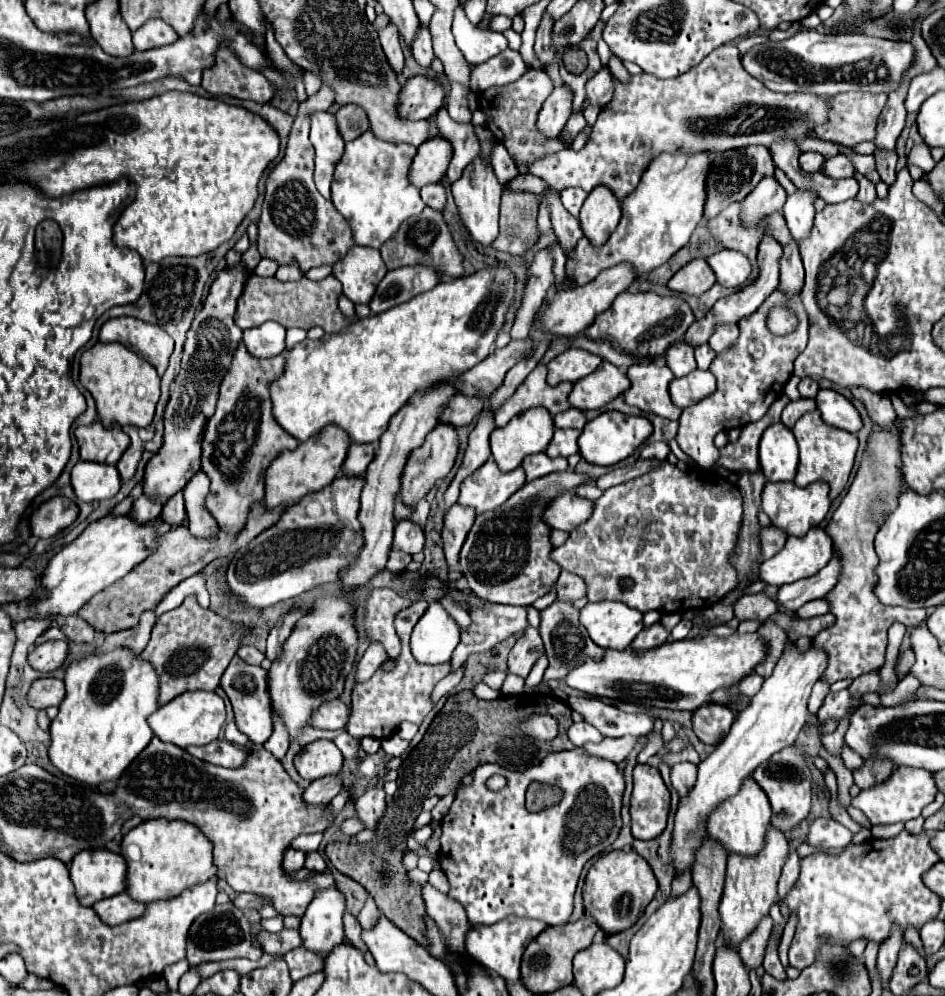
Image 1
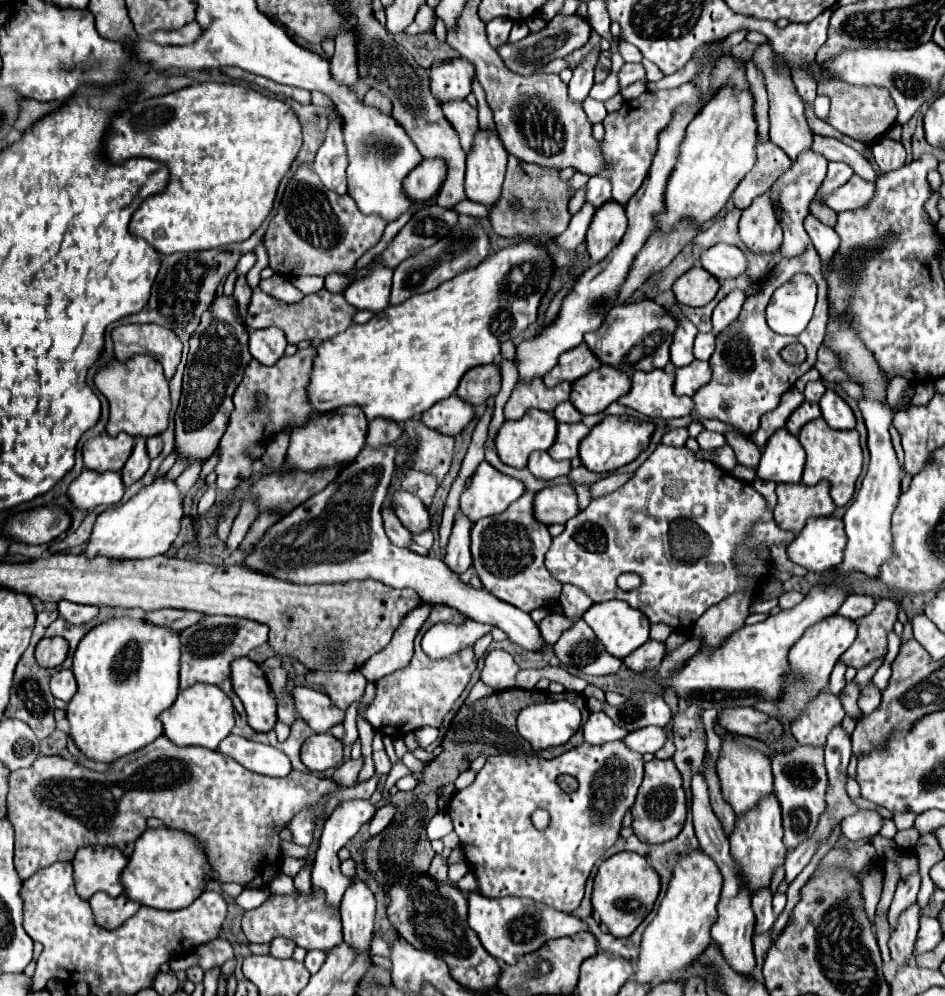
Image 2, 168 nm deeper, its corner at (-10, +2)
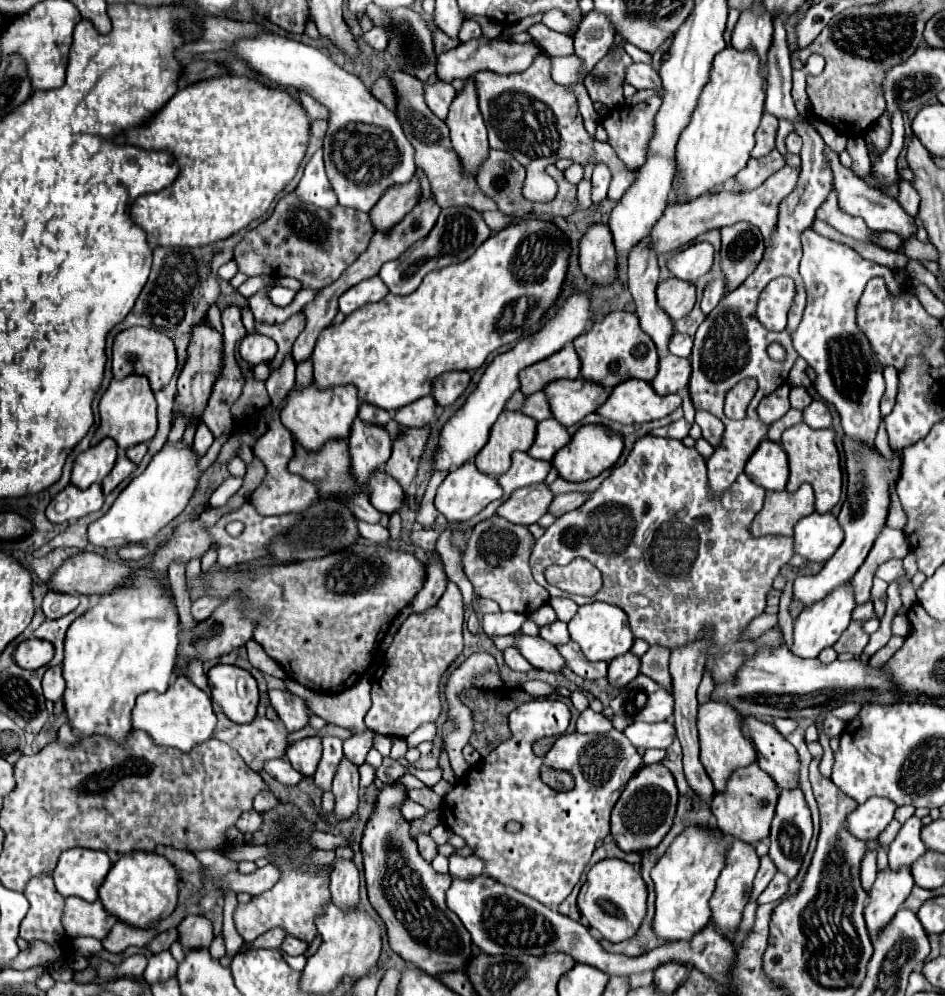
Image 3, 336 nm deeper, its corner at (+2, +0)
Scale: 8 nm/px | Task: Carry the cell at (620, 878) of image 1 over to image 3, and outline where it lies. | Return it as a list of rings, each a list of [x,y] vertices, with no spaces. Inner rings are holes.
[[[608,858],[594,864],[578,896],[578,908],[582,916],[586,916],[590,926],[596,928],[608,942],[622,942],[638,932],[648,910],[646,902],[648,890],[642,876],[634,870],[632,864],[618,858]]]

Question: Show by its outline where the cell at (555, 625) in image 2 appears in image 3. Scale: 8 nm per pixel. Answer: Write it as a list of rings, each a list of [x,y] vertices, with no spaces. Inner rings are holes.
[[[554,622],[554,624],[550,624],[550,626],[540,628],[540,636],[542,636],[546,642],[554,644],[554,646],[562,646],[562,644],[566,644],[566,642],[570,640],[570,634],[568,634],[564,622]]]

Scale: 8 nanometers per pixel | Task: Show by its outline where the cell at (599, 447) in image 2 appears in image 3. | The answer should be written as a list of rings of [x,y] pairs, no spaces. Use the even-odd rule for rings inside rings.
[[[586,424],[574,432],[568,446],[564,446],[560,452],[556,452],[556,458],[552,458],[552,466],[558,470],[558,476],[562,480],[584,482],[584,480],[598,476],[602,470],[614,466],[618,456],[622,454],[622,448],[624,448],[624,442],[622,442],[620,434],[616,434],[610,428],[600,426],[600,424]]]

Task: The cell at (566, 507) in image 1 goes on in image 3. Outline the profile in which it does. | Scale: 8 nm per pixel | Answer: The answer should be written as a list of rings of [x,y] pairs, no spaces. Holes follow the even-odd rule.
[[[546,484],[524,486],[522,490],[514,490],[512,496],[496,510],[496,514],[506,518],[508,522],[530,526],[538,522],[542,514],[546,514],[548,502],[552,502],[552,498],[554,494]]]

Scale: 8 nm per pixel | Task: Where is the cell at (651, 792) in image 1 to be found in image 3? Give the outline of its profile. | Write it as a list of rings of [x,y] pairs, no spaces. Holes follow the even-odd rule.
[[[662,764],[642,766],[626,784],[622,796],[612,808],[612,838],[616,840],[618,848],[624,852],[642,852],[656,848],[666,832],[672,826],[672,818],[676,812],[678,802],[678,788],[670,774],[670,770]]]

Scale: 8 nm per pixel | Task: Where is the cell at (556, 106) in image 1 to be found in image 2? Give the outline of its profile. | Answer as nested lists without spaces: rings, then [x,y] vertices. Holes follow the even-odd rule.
[[[588,54],[574,70],[574,76],[568,84],[568,98],[572,102],[584,102],[588,98],[588,92],[594,84],[594,66],[596,66],[598,54]]]

